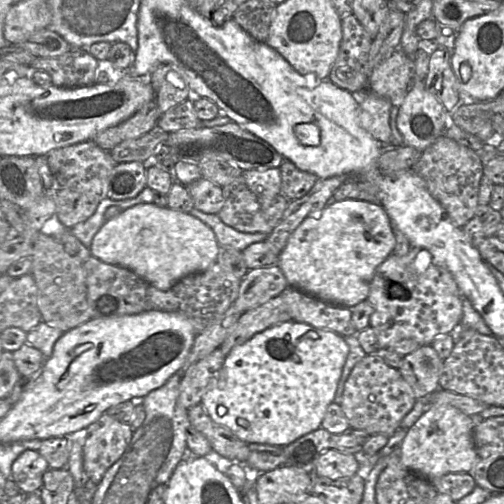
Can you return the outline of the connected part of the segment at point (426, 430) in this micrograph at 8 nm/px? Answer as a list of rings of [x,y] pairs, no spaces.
[[[429,405],[418,421],[408,429],[399,448],[402,463],[411,471],[429,480],[448,473],[467,473],[476,464],[471,416],[450,405]]]

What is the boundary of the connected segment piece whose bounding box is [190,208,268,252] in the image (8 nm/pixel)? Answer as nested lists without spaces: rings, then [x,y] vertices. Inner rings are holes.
[[[196,208],[191,210],[190,215],[198,218],[212,229],[220,246],[231,246],[241,252],[254,243],[265,241],[268,237],[264,233],[240,232],[226,225],[217,214],[204,213]]]

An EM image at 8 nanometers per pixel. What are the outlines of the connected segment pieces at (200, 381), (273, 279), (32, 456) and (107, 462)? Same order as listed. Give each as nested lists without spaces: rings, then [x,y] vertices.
[[[217,348],[197,363],[182,370],[179,401],[183,407],[189,409],[200,404],[203,395],[209,390],[212,378],[217,377],[225,357],[221,349]]]
[[[277,264],[251,269],[241,280],[239,295],[233,306],[246,312],[280,295],[287,287],[288,282]]]
[[[25,450],[12,464],[11,479],[17,484],[20,492],[34,493],[41,491],[44,474],[48,471],[47,461],[34,450]]]
[[[104,413],[85,430],[83,465],[88,478],[99,484],[106,471],[123,455],[133,429]]]

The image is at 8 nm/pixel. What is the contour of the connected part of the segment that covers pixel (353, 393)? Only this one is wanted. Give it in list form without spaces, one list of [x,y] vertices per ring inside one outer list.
[[[367,354],[355,365],[344,385],[341,407],[350,430],[364,430],[369,435],[383,434],[390,438],[416,401],[411,386],[398,369],[387,365],[380,354]]]

